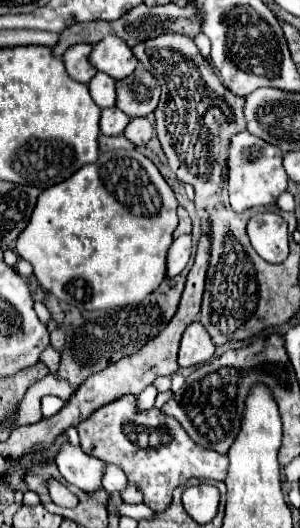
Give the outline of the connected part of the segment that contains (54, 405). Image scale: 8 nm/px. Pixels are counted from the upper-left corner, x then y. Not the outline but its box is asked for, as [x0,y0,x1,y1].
[42,395,66,418]

